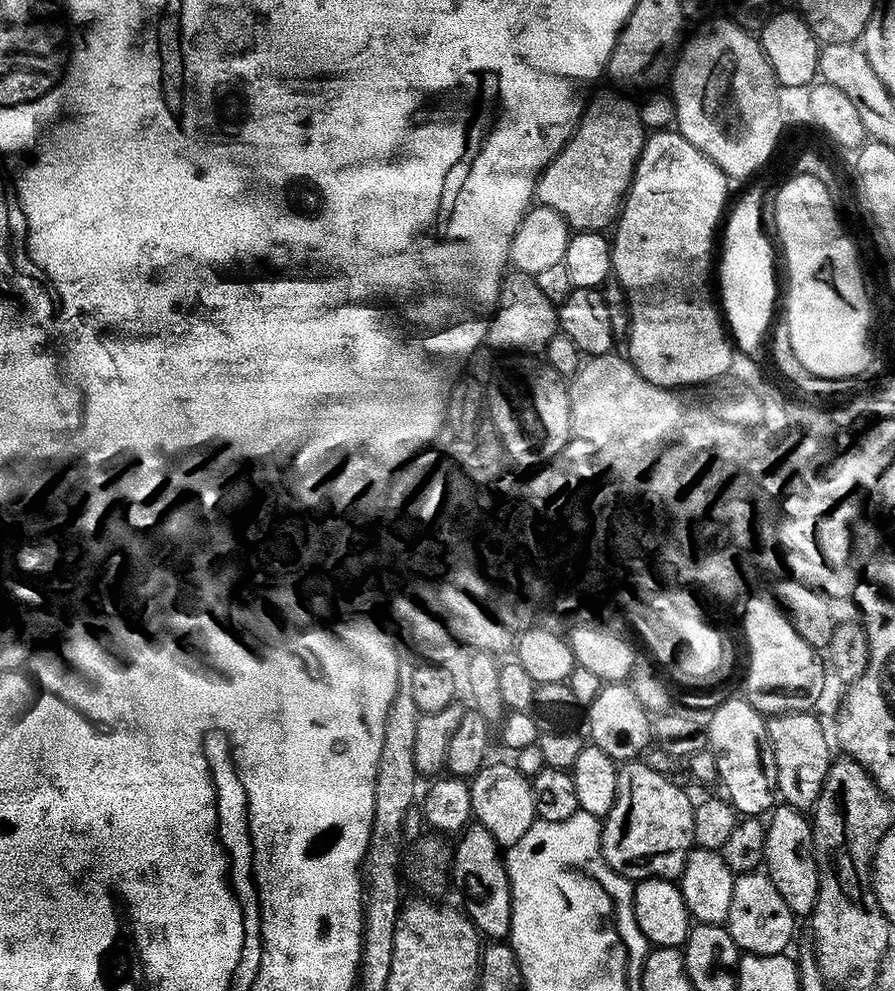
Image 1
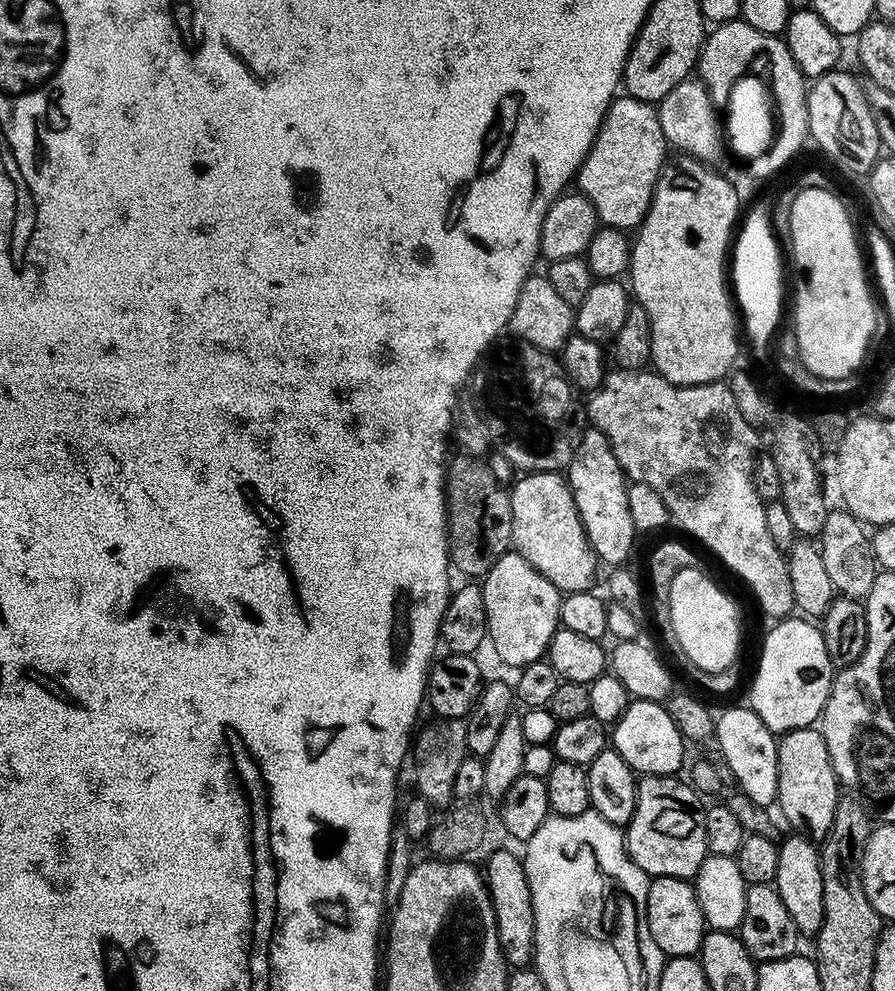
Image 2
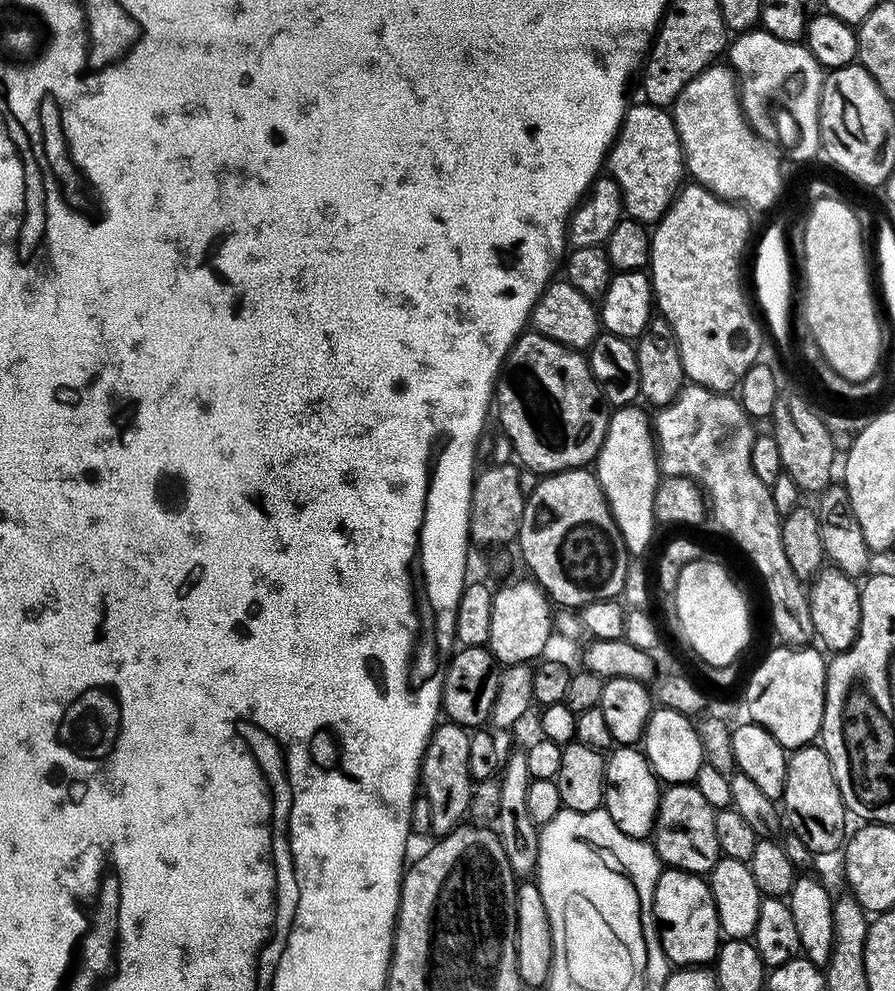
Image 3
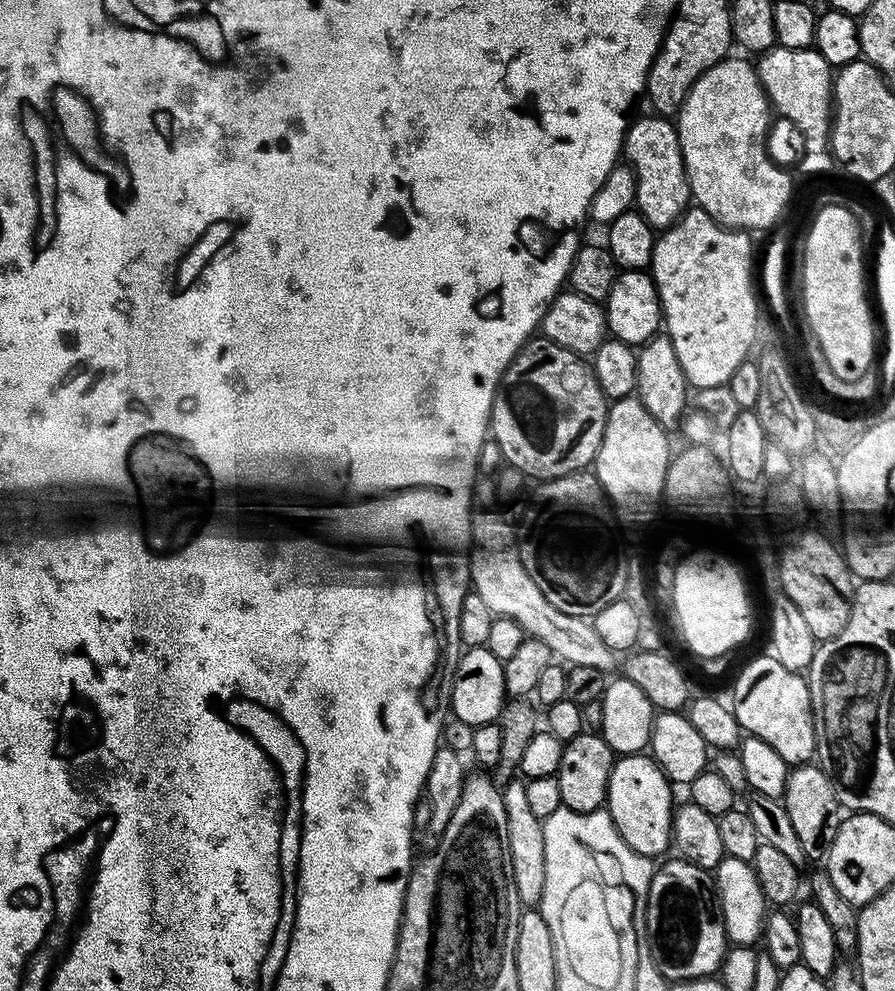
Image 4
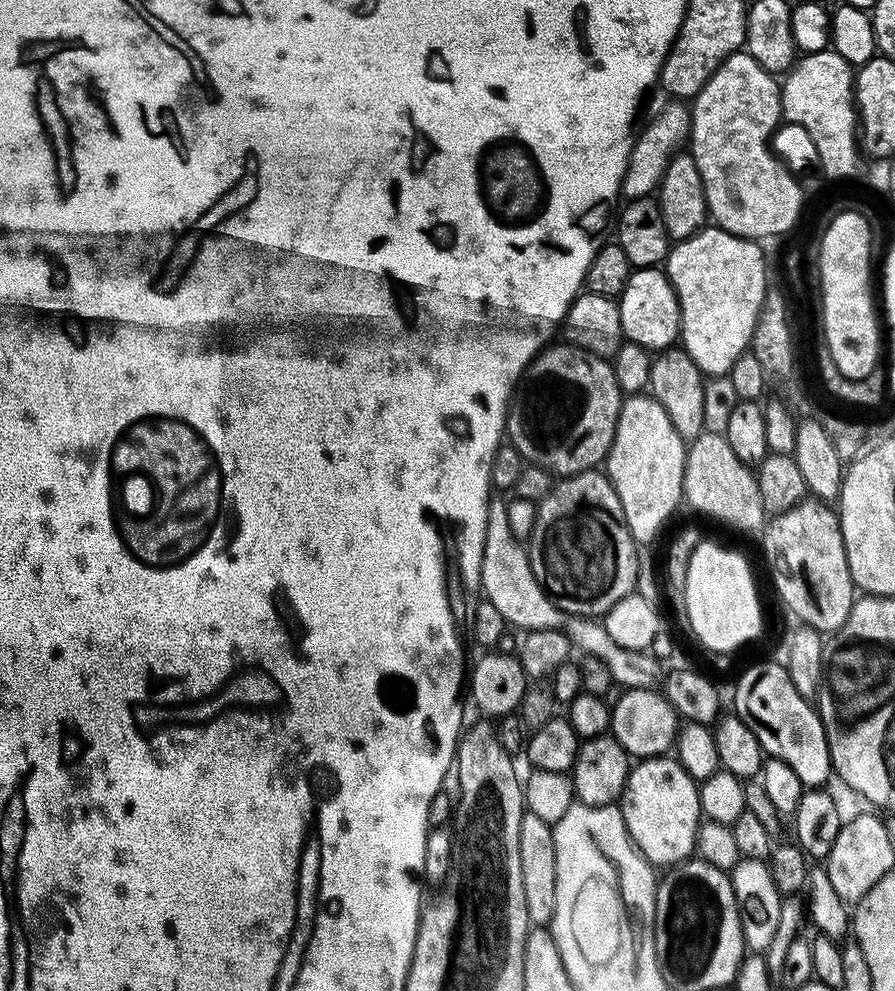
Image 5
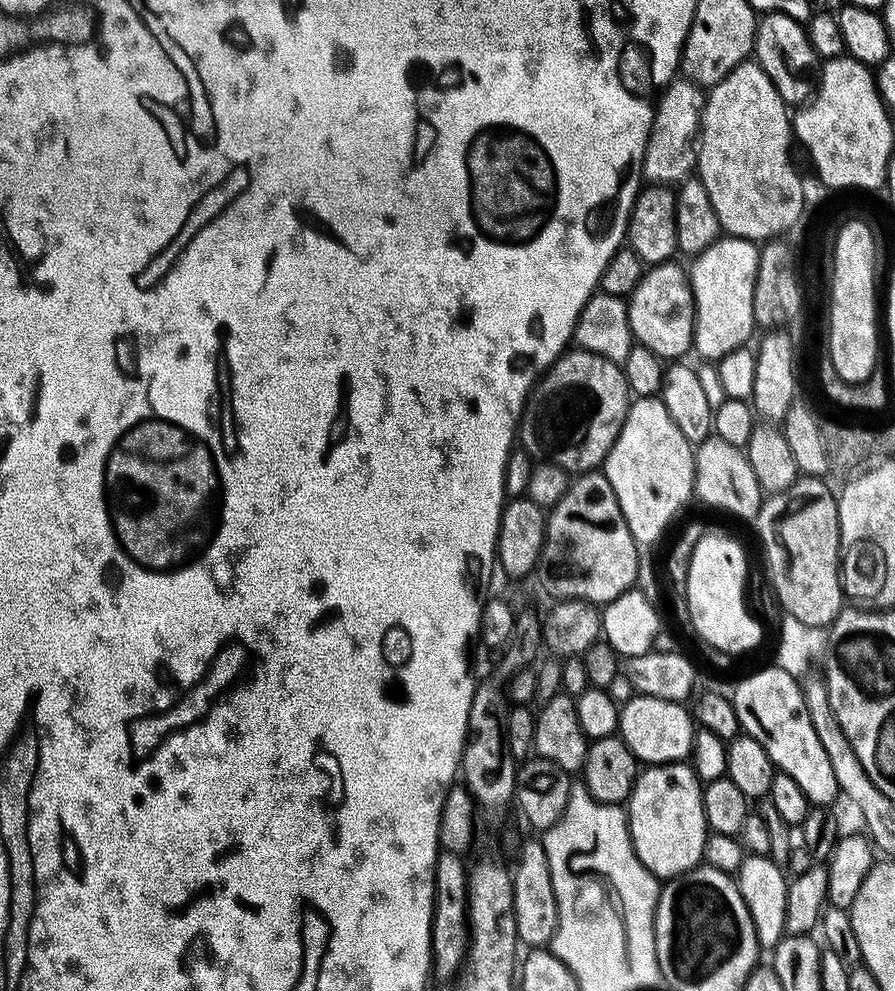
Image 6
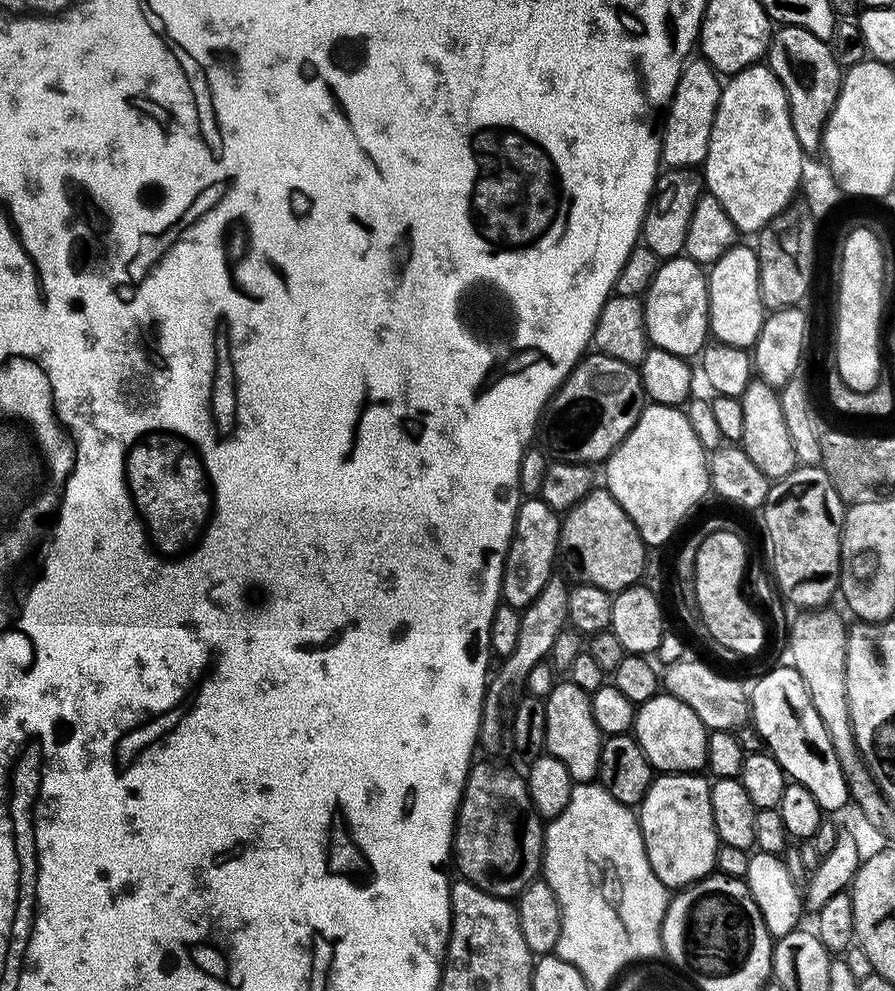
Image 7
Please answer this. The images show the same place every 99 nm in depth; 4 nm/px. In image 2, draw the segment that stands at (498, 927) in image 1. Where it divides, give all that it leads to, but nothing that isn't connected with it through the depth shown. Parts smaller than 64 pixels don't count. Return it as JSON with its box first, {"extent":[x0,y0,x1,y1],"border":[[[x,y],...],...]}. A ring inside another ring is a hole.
{"extent":[486,852,536,970],"border":[[[496,852],[488,860],[486,887],[492,897],[492,910],[496,915],[496,925],[500,928],[500,945],[505,961],[513,969],[524,970],[533,963],[536,947],[536,927],[534,926],[534,906],[530,898],[530,886],[524,873],[524,865],[519,855],[510,852]]]}

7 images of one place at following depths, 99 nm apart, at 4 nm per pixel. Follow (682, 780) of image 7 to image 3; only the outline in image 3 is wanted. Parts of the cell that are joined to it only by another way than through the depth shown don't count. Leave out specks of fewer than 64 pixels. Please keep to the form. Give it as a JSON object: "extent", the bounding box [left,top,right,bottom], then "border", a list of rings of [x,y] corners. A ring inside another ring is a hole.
{"extent":[602,746,661,838],"border":[[[616,746],[604,761],[604,803],[602,807],[614,818],[618,830],[627,836],[644,838],[653,831],[660,807],[661,785],[643,751],[636,746]]]}

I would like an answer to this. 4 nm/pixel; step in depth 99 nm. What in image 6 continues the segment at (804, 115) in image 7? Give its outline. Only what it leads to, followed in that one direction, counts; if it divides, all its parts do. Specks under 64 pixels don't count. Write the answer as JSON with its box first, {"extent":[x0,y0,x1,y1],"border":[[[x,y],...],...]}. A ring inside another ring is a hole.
{"extent":[754,12,818,105],"border":[[[781,12],[761,15],[756,26],[754,60],[774,82],[785,105],[799,105],[813,95],[814,77],[818,72],[818,64],[816,66],[818,57],[801,21]]]}

